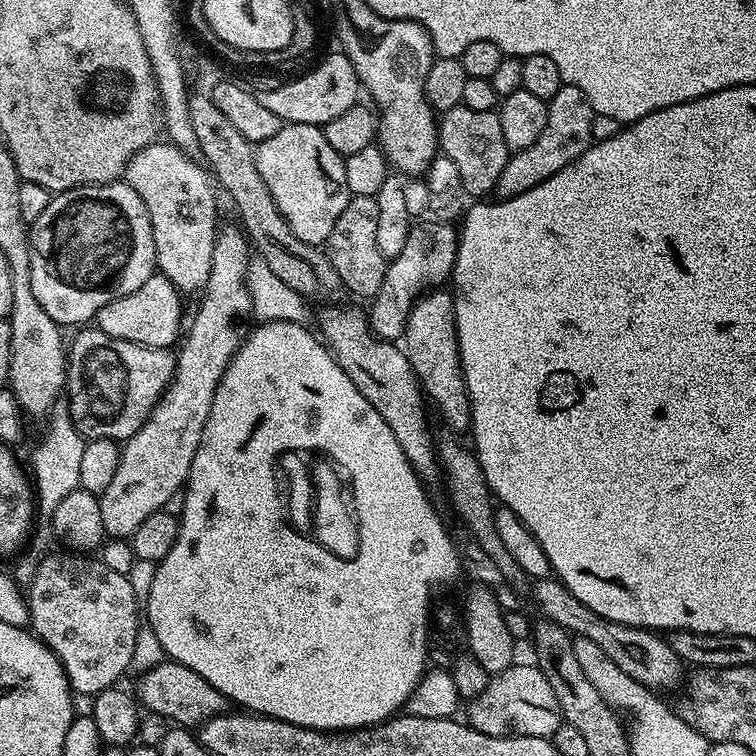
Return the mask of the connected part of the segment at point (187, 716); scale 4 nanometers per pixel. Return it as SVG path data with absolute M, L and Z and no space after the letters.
M165 658L158 666L139 673L138 679L134 692L139 703L176 726L199 726L210 718L223 716L230 704L206 678L202 678L202 674L190 670L190 666L182 666L177 660Z

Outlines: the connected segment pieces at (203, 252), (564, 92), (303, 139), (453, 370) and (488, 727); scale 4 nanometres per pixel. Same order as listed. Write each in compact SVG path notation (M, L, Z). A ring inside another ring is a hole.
M153 142L138 150L124 167L123 183L128 184L142 198L150 214L154 250L159 275L170 278L181 294L199 293L207 285L210 268L214 258L214 242L218 233L216 224L216 200L214 198L214 180L209 169L203 163L192 161L193 157L171 142Z
M565 84L558 90L558 94L554 94L554 98L548 101L546 130L542 130L538 142L534 142L534 146L526 146L526 150L509 155L496 183L495 195L501 200L509 200L522 194L527 188L546 182L546 178L558 174L562 166L570 166L570 162L577 160L593 143L592 120L594 121L594 113L588 105L586 94L582 94L578 86Z
M285 123L278 134L255 145L254 151L258 174L262 174L262 182L266 182L266 190L270 190L270 198L274 198L290 230L294 230L302 242L317 246L327 242L334 222L338 222L338 214L346 210L350 193L346 186L344 157L326 142L323 127Z
M444 290L425 291L412 307L404 327L402 347L408 353L408 361L425 397L440 407L440 416L453 428L449 428L453 433L464 434L472 423L472 403L468 401L456 337L456 301L451 291L440 291Z
M513 663L512 667L505 672L495 673L489 679L486 690L482 690L482 694L478 694L473 700L467 701L468 717L466 717L466 723L468 727L491 736L533 736L534 738L550 738L560 729L562 717L559 701L554 696L550 682L535 663L520 663Z

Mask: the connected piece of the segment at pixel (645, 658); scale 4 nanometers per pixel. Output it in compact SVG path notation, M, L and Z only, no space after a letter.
M555 578L539 581L536 588L538 588L538 606L545 617L573 635L597 642L602 646L603 653L628 677L646 685L650 690L661 690L660 688L670 688L677 684L682 662L674 654L667 639L651 629L626 626L624 623L610 622L609 619L602 618L575 598L574 594L566 590L564 584Z

